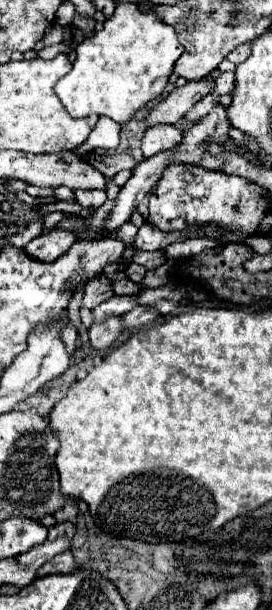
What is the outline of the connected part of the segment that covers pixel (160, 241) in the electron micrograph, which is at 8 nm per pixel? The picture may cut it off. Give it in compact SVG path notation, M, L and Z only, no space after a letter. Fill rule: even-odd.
M145 223L139 229L133 247L143 249L143 251L159 251L159 249L165 249L167 245L171 245L175 241L183 241L183 239L187 239L187 235L183 235L183 233L163 233L163 231L157 231L155 227L151 227L149 223Z

